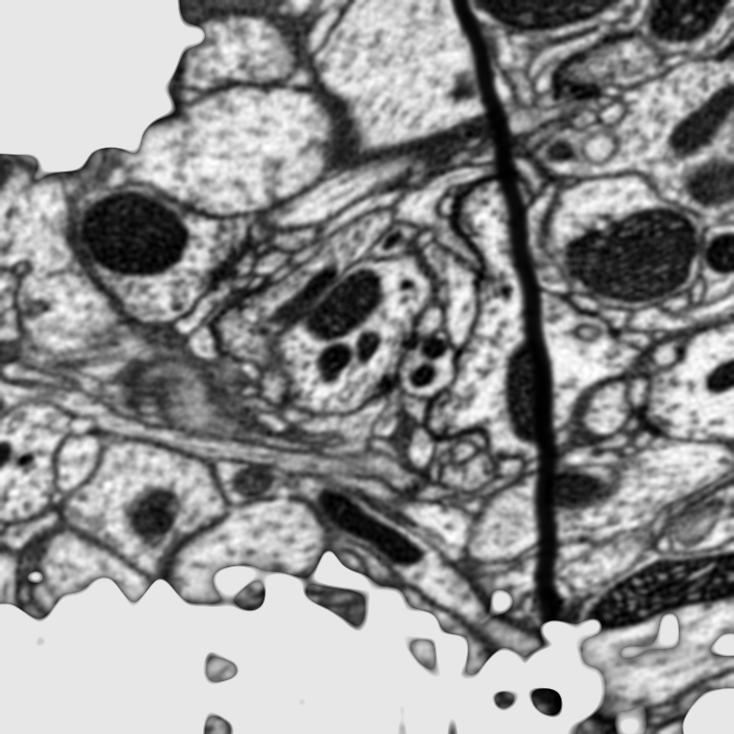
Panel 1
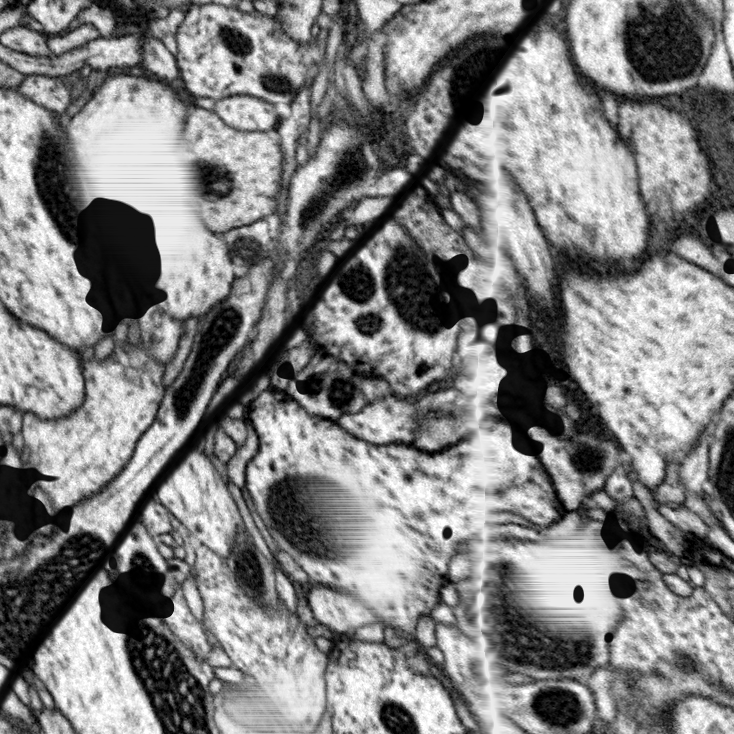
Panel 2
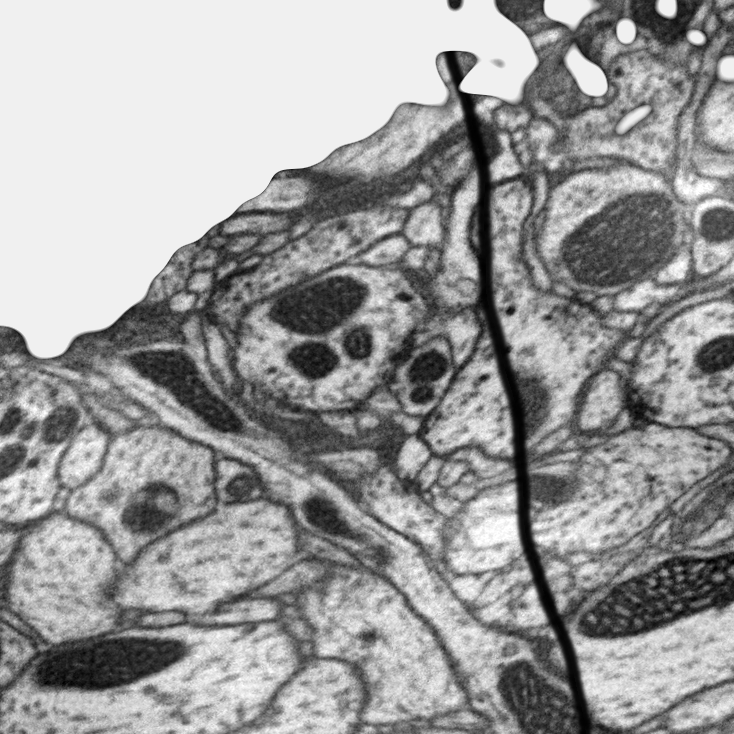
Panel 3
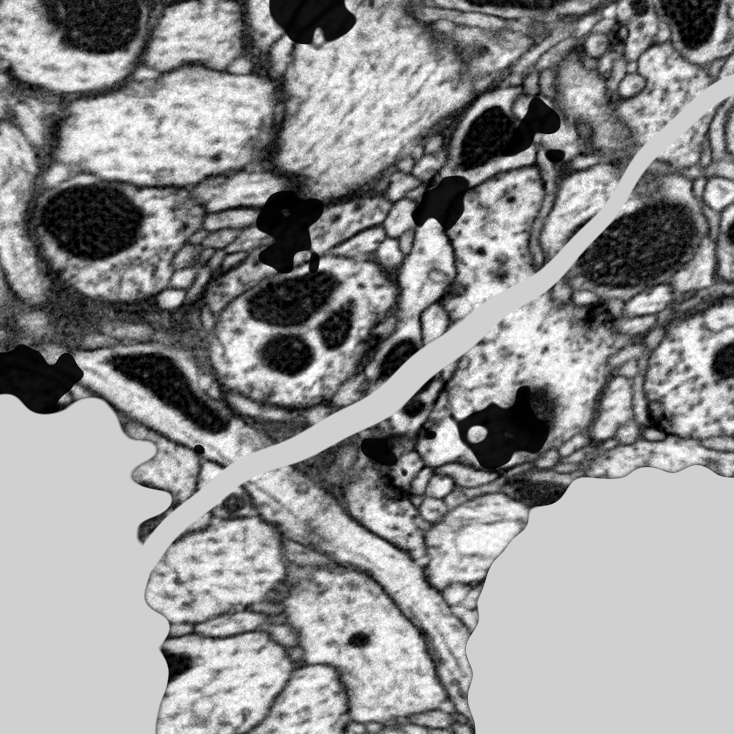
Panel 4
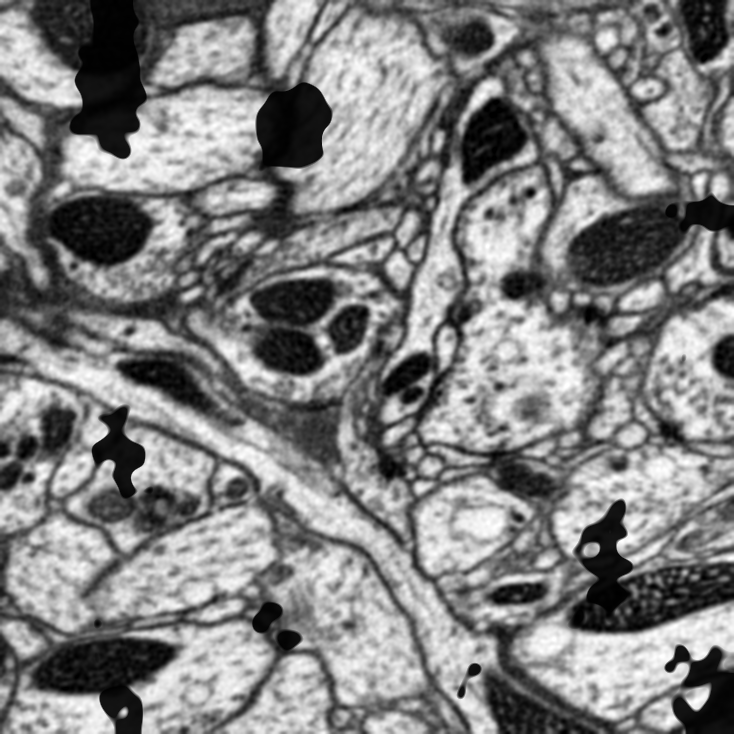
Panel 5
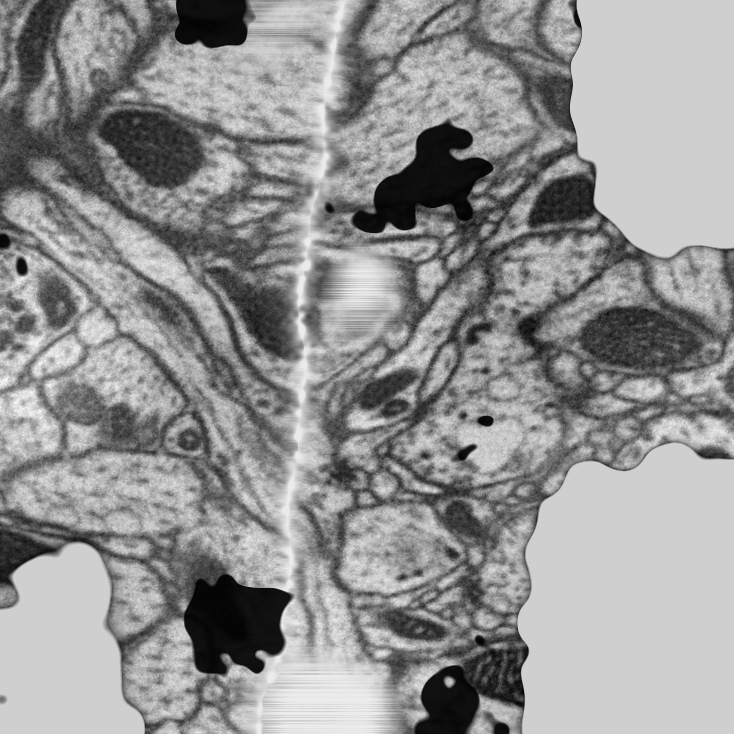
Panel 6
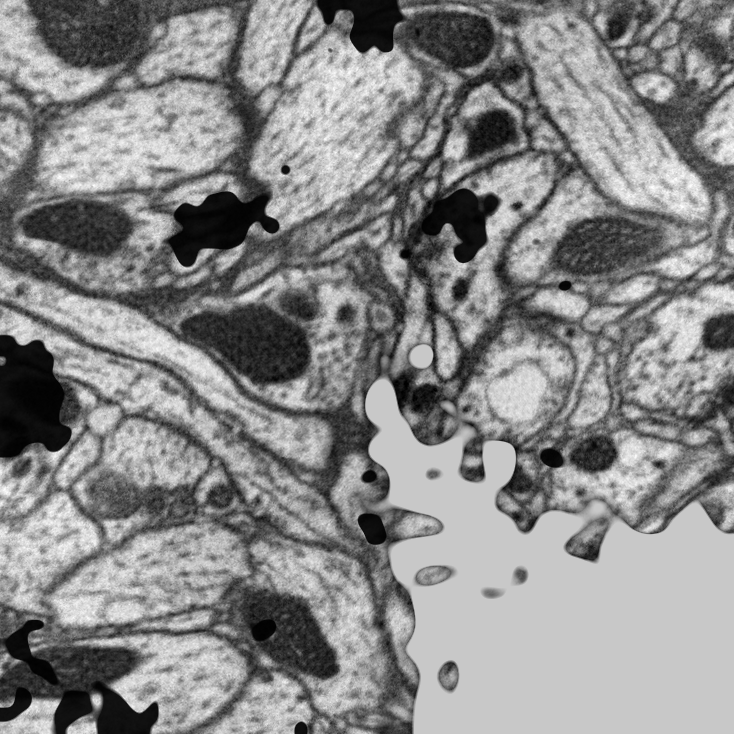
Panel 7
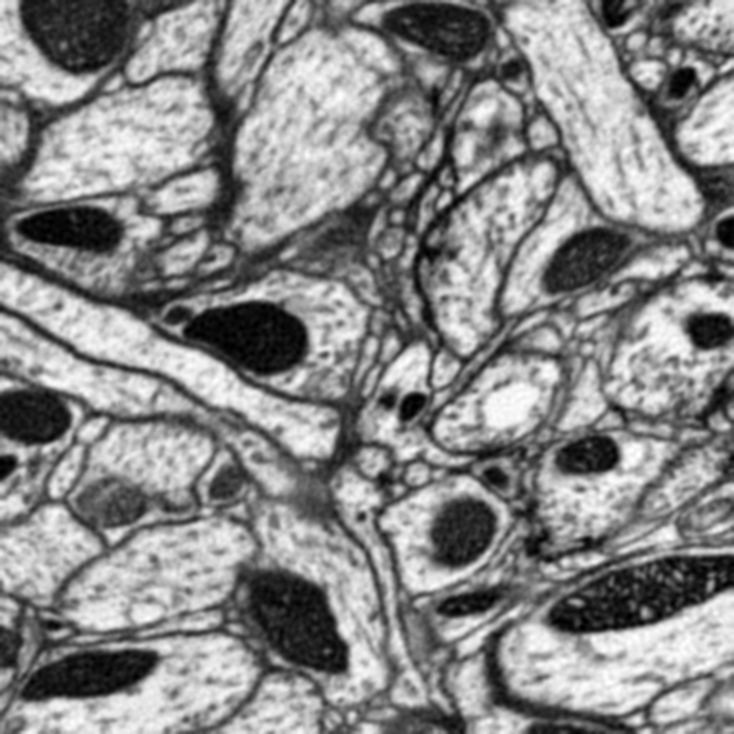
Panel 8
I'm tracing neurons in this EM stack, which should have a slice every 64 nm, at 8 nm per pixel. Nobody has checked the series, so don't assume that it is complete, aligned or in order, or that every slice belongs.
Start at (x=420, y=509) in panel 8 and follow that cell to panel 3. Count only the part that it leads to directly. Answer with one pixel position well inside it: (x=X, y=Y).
(x=494, y=529)

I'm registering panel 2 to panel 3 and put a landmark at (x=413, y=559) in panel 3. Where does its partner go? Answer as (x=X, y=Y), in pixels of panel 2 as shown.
(x=183, y=430)

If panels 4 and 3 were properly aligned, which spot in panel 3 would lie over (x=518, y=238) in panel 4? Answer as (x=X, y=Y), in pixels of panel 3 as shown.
(x=508, y=252)

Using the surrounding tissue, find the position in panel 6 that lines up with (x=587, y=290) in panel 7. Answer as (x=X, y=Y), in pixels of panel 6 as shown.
(x=592, y=375)

